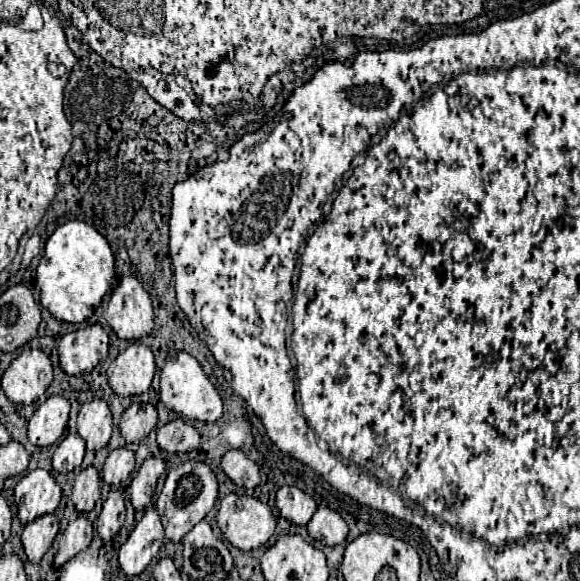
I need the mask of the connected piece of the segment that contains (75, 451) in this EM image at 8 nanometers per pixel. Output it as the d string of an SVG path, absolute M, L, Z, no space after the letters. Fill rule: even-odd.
M67 434L65 440L53 452L53 470L55 472L71 472L81 466L85 454L85 442L79 434Z

